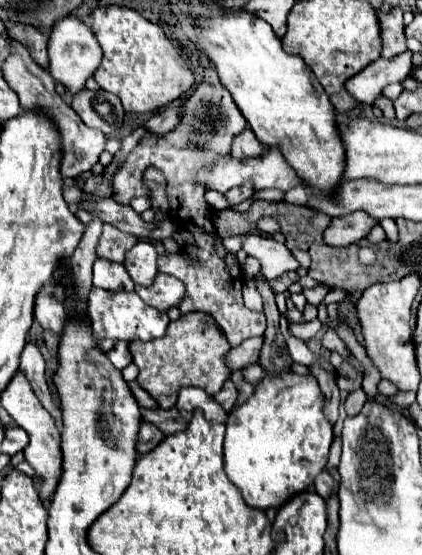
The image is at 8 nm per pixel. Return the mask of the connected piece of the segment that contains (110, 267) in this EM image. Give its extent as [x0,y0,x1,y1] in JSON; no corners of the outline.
[93,258,135,292]

